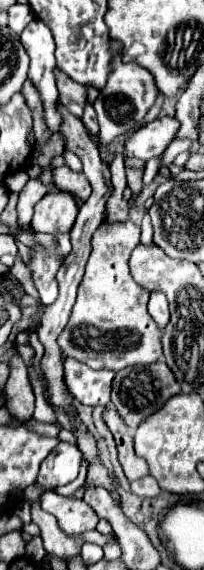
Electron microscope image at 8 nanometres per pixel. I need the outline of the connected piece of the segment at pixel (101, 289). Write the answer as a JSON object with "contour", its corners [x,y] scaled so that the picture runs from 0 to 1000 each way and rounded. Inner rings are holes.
{"contour":[[[647,388],[500,391],[471,402],[343,563],[284,591],[314,626],[363,626],[451,647],[539,651],[725,640],[794,626],[794,584],[716,546],[735,514],[647,489],[627,472],[627,451],[667,426],[686,426],[686,398]],[[461,577],[490,581],[490,609],[461,605]]]}

